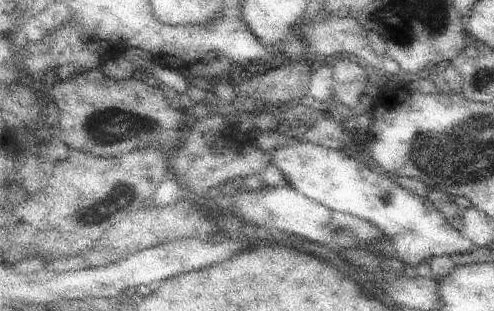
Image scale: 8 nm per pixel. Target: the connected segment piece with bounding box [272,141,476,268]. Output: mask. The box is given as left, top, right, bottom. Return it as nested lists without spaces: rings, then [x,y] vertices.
[[[288,142],[275,151],[272,155],[272,163],[283,172],[290,185],[310,200],[319,202],[332,210],[348,213],[371,222],[392,242],[393,254],[412,268],[416,268],[421,262],[428,262],[438,255],[462,254],[476,248],[470,239],[467,239],[462,232],[454,229],[448,223],[444,215],[432,205],[427,197],[409,192],[393,181],[388,174],[386,176],[386,174],[368,168],[352,155],[346,155],[340,150],[324,148],[314,143]]]

